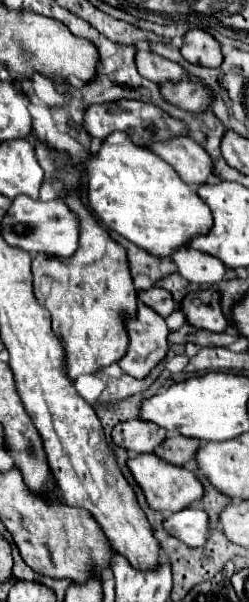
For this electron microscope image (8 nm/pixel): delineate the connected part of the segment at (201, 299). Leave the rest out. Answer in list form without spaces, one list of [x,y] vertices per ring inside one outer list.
[[[215,290],[191,292],[181,300],[179,308],[185,314],[185,320],[195,328],[223,332],[229,324],[219,308],[219,294]]]

